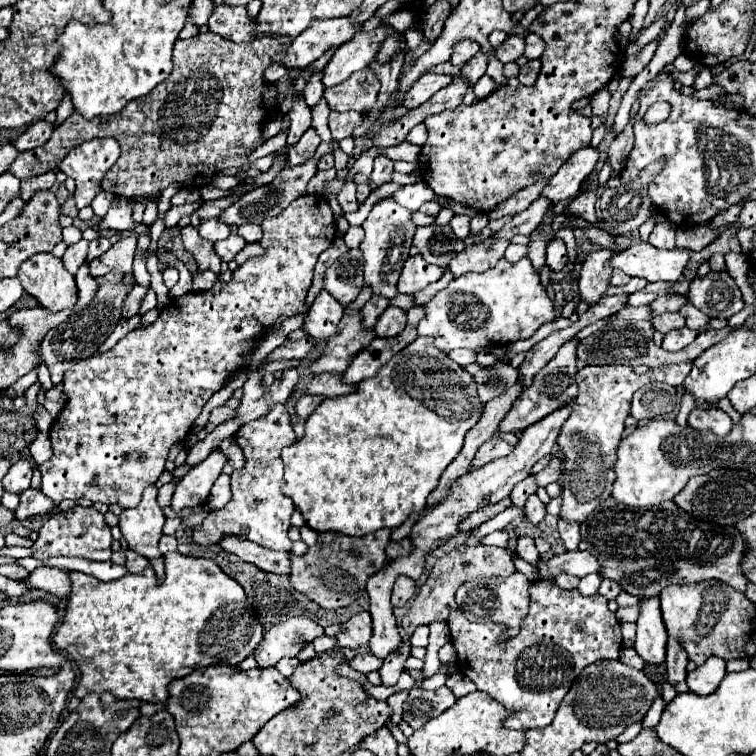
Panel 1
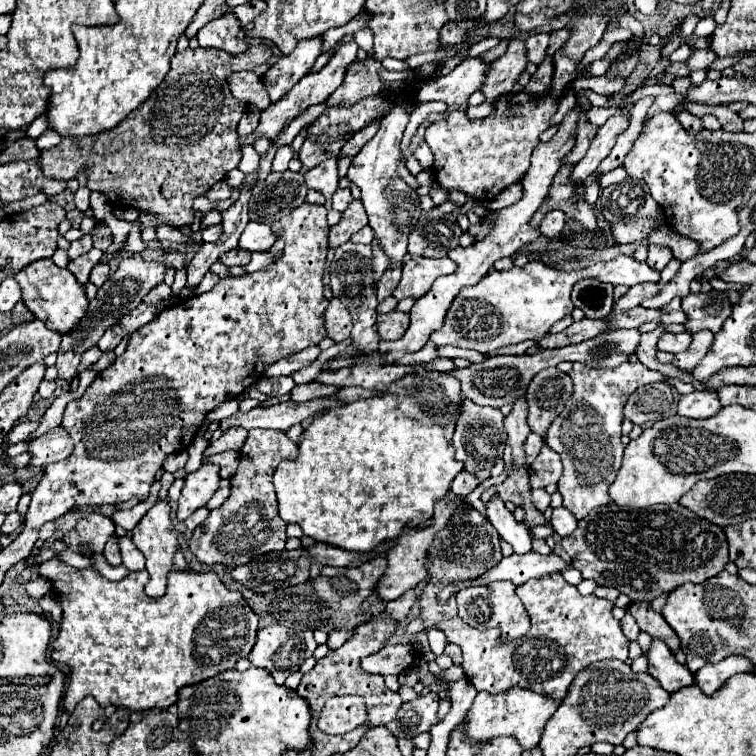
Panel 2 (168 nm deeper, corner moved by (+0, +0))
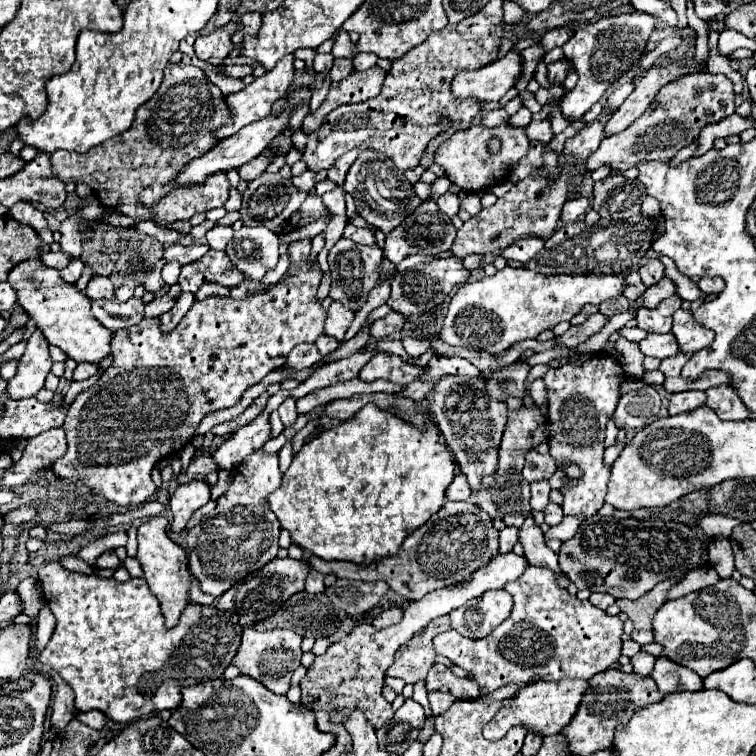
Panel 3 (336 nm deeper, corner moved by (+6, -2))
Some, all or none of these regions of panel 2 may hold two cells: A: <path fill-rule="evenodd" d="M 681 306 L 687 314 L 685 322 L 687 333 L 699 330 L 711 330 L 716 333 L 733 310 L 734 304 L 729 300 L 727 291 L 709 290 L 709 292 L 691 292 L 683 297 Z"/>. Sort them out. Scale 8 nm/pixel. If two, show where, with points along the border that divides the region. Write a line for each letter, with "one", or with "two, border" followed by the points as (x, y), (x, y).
A: one

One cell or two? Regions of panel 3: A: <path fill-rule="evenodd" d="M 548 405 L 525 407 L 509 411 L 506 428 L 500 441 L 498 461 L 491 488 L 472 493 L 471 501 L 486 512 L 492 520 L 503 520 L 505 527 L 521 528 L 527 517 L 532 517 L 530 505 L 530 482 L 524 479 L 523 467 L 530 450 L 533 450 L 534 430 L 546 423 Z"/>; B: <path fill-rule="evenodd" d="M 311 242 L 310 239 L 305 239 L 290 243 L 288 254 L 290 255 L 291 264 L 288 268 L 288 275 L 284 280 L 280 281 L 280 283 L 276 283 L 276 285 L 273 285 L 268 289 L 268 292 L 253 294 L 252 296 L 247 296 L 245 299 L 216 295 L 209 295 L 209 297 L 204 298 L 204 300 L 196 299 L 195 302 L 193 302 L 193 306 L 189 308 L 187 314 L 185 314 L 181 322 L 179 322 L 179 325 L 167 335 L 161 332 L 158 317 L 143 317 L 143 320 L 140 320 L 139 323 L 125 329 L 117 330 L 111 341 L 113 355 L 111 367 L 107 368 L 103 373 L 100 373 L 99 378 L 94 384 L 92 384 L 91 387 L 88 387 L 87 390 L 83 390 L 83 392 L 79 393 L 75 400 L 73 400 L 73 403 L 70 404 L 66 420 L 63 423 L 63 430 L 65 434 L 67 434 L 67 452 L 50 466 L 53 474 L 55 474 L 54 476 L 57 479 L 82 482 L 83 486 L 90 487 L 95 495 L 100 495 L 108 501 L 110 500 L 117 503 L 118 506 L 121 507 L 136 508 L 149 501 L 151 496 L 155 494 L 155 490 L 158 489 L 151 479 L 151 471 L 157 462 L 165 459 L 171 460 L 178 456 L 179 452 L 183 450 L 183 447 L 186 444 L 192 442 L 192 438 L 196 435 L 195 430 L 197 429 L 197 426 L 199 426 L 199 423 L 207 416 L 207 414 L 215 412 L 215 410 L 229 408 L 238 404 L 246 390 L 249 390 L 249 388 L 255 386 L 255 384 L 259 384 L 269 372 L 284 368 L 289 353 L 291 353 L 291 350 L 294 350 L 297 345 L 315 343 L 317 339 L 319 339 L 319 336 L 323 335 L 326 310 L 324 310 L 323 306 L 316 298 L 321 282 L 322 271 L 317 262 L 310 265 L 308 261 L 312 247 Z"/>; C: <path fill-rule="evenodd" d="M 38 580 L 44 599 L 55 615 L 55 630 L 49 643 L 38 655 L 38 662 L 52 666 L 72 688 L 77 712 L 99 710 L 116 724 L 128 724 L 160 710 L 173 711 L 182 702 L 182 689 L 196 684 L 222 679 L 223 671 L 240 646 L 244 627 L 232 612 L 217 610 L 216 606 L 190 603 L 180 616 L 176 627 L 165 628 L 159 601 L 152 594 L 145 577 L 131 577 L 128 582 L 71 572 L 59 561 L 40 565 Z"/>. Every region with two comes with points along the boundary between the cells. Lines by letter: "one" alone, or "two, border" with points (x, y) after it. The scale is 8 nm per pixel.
A: one
B: one
C: one

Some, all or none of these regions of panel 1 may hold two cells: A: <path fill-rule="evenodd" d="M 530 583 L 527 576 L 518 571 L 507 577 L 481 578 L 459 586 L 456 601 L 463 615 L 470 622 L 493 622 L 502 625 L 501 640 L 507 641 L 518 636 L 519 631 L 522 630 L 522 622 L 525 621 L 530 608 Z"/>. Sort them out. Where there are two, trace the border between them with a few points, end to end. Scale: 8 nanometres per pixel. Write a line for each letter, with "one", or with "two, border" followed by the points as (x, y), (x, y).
A: one

